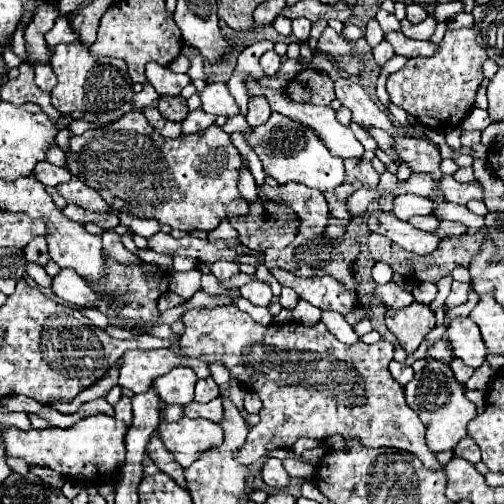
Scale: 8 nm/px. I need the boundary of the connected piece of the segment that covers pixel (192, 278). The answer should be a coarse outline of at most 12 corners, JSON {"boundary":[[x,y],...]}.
{"boundary":[[170,272],[170,292],[188,300],[200,290],[200,274]]}

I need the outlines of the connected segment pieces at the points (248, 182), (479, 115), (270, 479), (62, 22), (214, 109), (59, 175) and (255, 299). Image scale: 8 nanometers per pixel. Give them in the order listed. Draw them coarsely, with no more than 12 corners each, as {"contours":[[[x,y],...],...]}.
{"contours":[[[246,168],[240,170],[240,192],[252,204],[258,198],[254,176]],[[474,108],[460,124],[464,130],[488,126],[488,112]],[[268,458],[262,480],[272,488],[286,488],[290,476],[282,460]],[[58,18],[46,32],[46,44],[54,50],[58,44],[72,44],[78,34],[72,32],[66,18]],[[208,84],[198,96],[202,108],[226,118],[238,104],[226,84]],[[48,160],[32,172],[44,186],[68,182],[72,174]],[[252,280],[240,286],[240,296],[254,306],[268,306],[272,290]]]}

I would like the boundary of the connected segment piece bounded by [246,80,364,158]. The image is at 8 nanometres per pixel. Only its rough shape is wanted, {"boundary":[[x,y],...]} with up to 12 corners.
{"boundary":[[246,86],[280,112],[314,130],[334,156],[360,158],[364,146],[330,106],[298,104],[278,90]]}

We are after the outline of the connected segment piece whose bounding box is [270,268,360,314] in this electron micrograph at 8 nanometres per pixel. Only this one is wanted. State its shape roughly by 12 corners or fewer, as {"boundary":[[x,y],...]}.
{"boundary":[[324,274],[298,278],[272,276],[302,300],[342,314],[360,306],[360,294]]}

